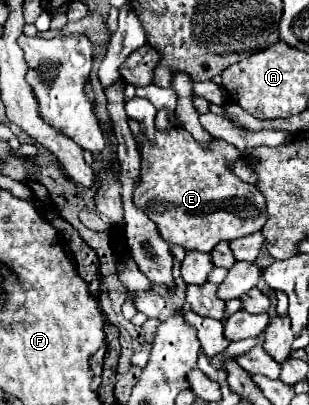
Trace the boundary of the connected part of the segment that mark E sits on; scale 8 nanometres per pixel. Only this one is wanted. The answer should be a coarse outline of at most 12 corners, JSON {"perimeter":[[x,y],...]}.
{"perimeter":[[180,126],[142,142],[134,204],[166,242],[212,252],[262,230],[264,196]]}

